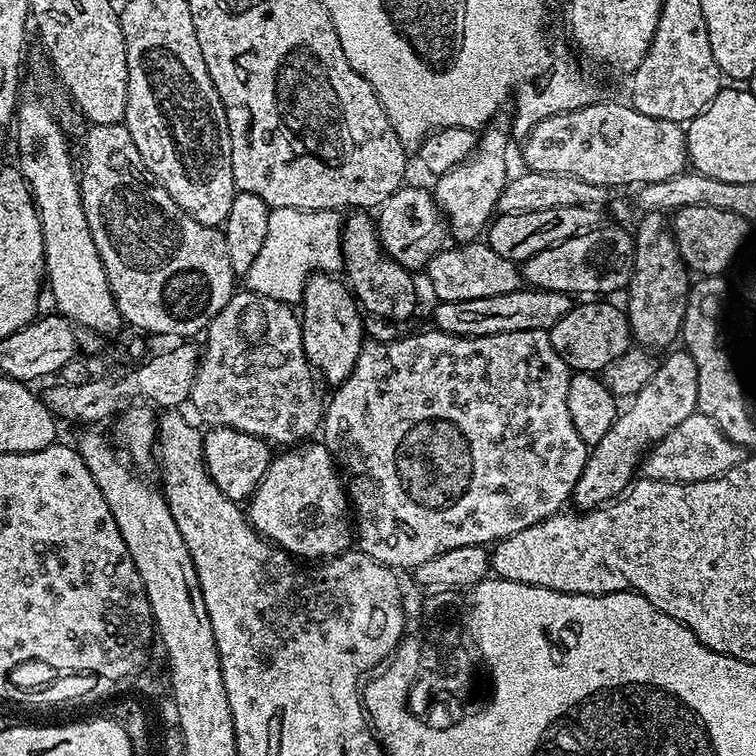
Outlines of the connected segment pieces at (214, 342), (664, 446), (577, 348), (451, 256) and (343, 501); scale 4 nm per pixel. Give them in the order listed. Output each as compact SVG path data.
M251 290L237 291L228 299L228 305L223 308L212 320L206 329L206 337L208 336L208 349L203 349L202 361L199 363L199 368L196 371L196 379L192 384L190 395L190 404L200 411L202 419L208 423L208 426L223 426L225 428L237 428L240 432L248 432L252 436L259 436L261 440L267 440L273 445L284 444L280 446L296 446L301 443L312 432L312 427L317 427L318 420L312 417L312 412L307 408L308 400L308 375L310 369L304 358L304 343L302 342L302 320L299 315L296 316L289 305L283 304L280 301L271 300L267 296L257 296Z
M694 414L686 418L686 422L678 422L678 426L674 426L674 430L666 434L666 438L652 445L642 460L643 479L689 484L713 480L726 470L738 466L738 462L744 460L746 449L741 444L729 440L721 428L715 426L704 428L704 424L706 425L705 417Z
M577 303L550 329L552 345L576 374L600 374L628 348L630 329L623 311L612 304Z
M483 241L460 248L454 246L435 253L426 265L427 272L435 299L441 303L498 297L504 293L517 292L520 288L519 265L515 261L502 258Z
M322 442L307 444L281 451L284 453L269 463L263 480L250 497L246 515L261 534L281 536L284 540L296 536L300 552L339 554L349 547L348 539L351 541L354 536L350 527L350 501L328 447Z

